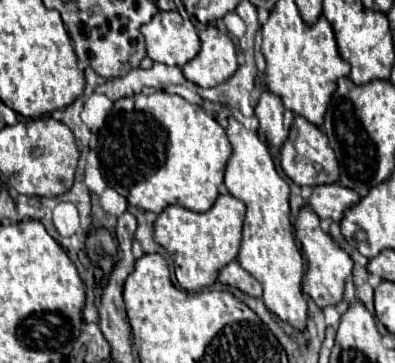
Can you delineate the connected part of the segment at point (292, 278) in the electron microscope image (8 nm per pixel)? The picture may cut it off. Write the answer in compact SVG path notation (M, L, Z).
M229 118L227 138L231 142L233 154L225 170L225 186L231 196L247 206L247 216L243 224L243 242L237 262L247 270L263 288L263 302L267 310L291 324L295 330L307 328L307 302L301 294L303 278L303 256L295 246L293 228L289 220L289 184L277 172L267 144L259 140L257 132L247 130L235 118Z

